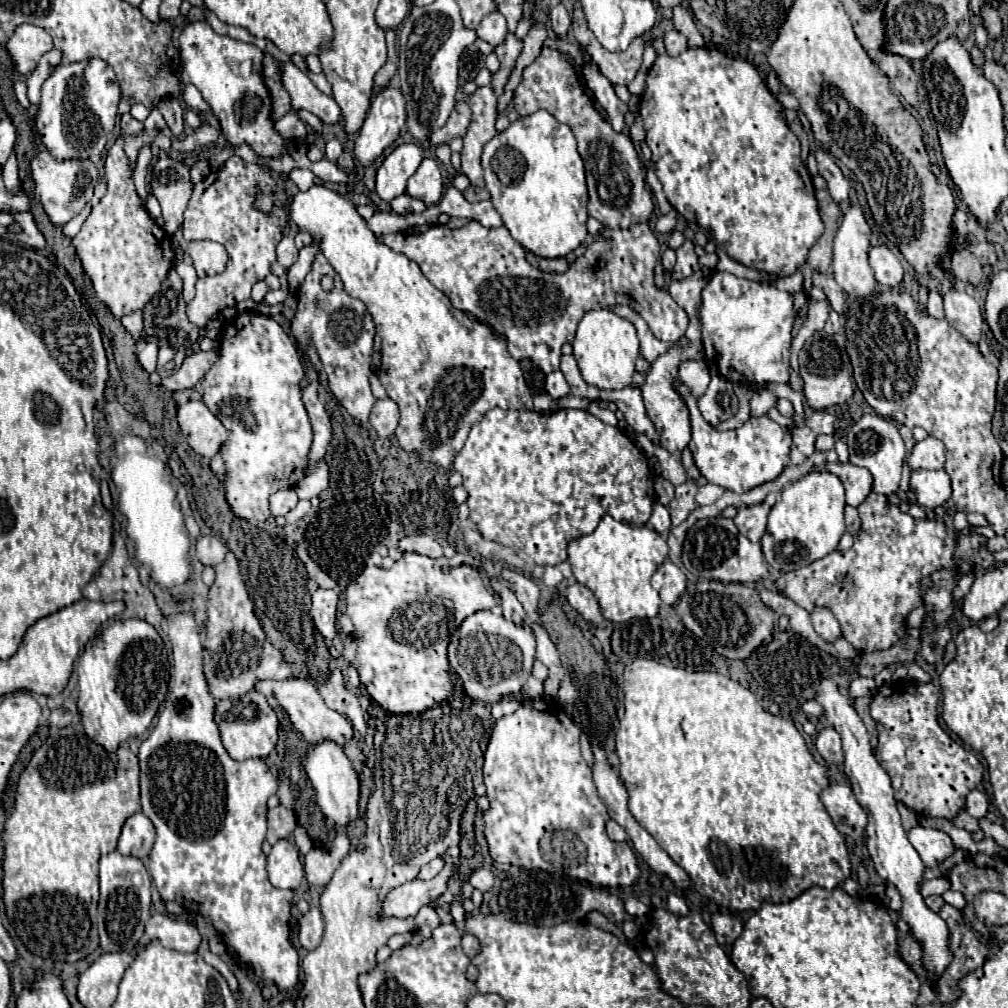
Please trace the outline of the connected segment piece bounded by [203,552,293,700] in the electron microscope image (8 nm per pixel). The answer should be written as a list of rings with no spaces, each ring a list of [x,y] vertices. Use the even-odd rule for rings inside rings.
[[[227,552],[227,558],[215,566],[215,582],[207,598],[207,622],[205,622],[205,644],[203,644],[203,674],[213,698],[243,696],[255,682],[265,678],[291,678],[293,664],[283,658],[283,654],[271,646],[263,634],[263,628],[253,612],[253,602],[245,590],[243,578],[239,574],[237,558]]]

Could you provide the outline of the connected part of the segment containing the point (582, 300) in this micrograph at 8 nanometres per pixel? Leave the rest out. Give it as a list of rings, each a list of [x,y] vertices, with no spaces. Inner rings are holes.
[[[475,220],[457,230],[435,224],[427,232],[419,232],[419,234],[399,232],[399,234],[379,236],[379,240],[385,242],[391,250],[401,252],[409,260],[417,262],[425,278],[437,290],[441,290],[455,308],[463,312],[471,312],[475,318],[487,322],[495,332],[503,334],[507,340],[509,354],[513,358],[517,360],[531,358],[545,374],[559,370],[561,346],[565,342],[573,342],[577,324],[587,310],[615,308],[619,304],[627,304],[647,322],[653,336],[663,342],[679,342],[685,336],[685,330],[689,326],[687,312],[665,290],[657,288],[653,282],[653,268],[661,256],[661,248],[647,222],[637,222],[629,228],[605,226],[603,234],[599,234],[599,238],[591,246],[587,246],[585,254],[579,256],[575,262],[571,262],[569,270],[563,274],[551,274],[543,270],[539,272],[537,266],[529,266],[525,260],[523,246],[515,244],[515,240],[511,238],[505,226],[485,228]],[[561,310],[571,310],[571,318],[563,316]]]

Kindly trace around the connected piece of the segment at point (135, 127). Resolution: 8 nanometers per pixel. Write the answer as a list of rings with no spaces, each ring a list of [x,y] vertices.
[[[131,114],[121,116],[121,132],[123,134],[139,134],[143,130],[143,122],[131,118]]]

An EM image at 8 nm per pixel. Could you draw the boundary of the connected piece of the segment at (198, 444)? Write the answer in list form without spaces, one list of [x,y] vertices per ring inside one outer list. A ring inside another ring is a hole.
[[[187,402],[177,408],[177,420],[187,444],[201,456],[211,458],[219,452],[229,432],[203,402]]]

